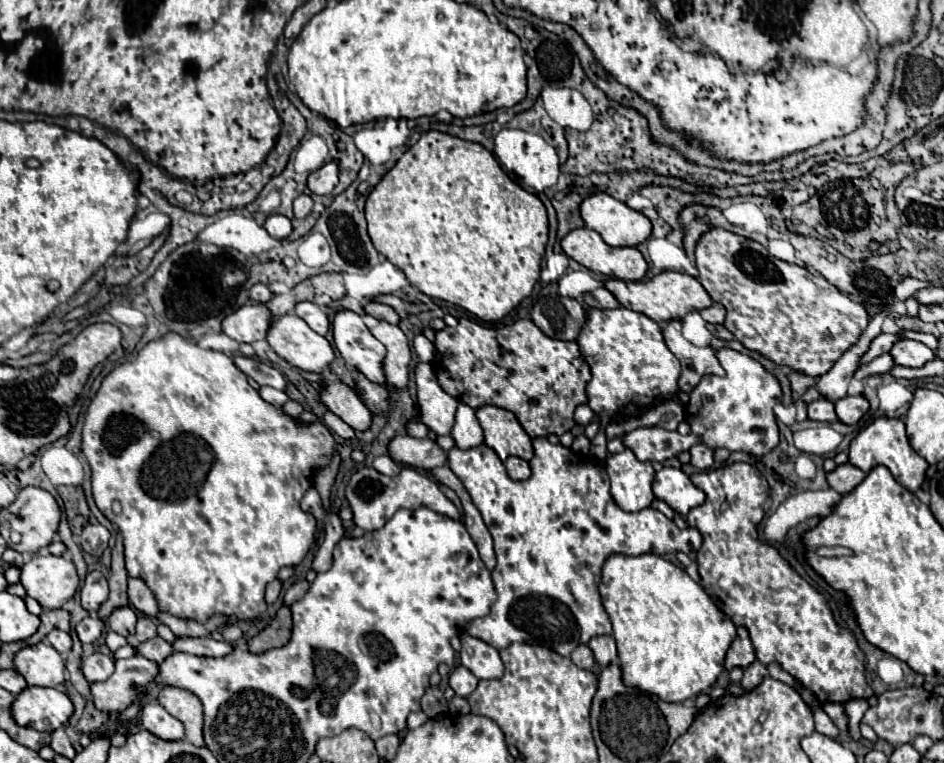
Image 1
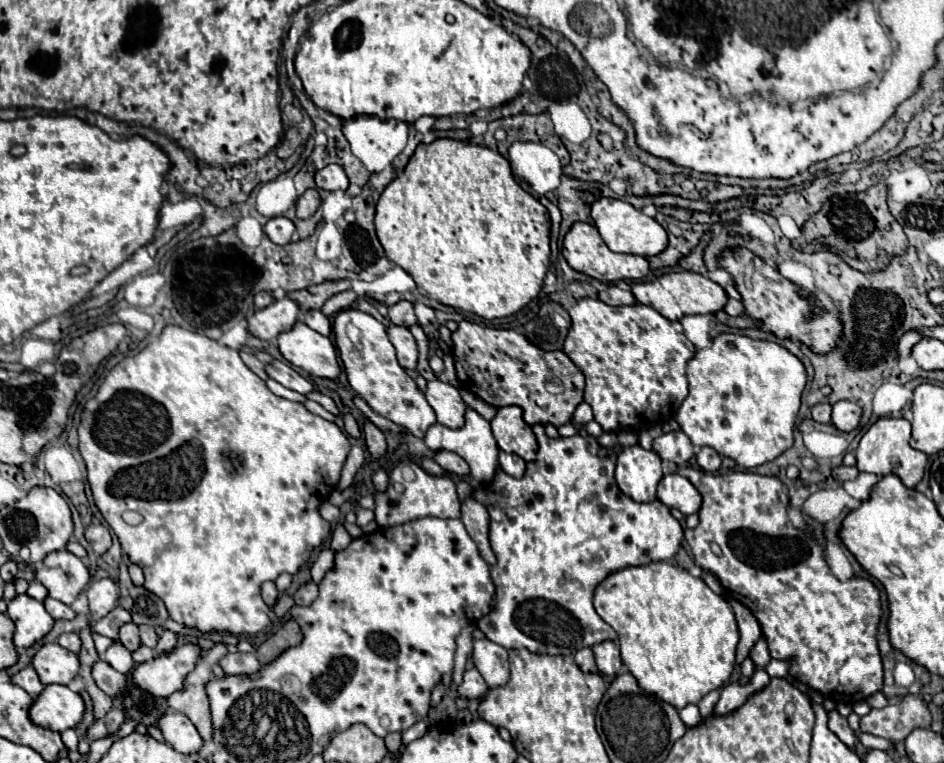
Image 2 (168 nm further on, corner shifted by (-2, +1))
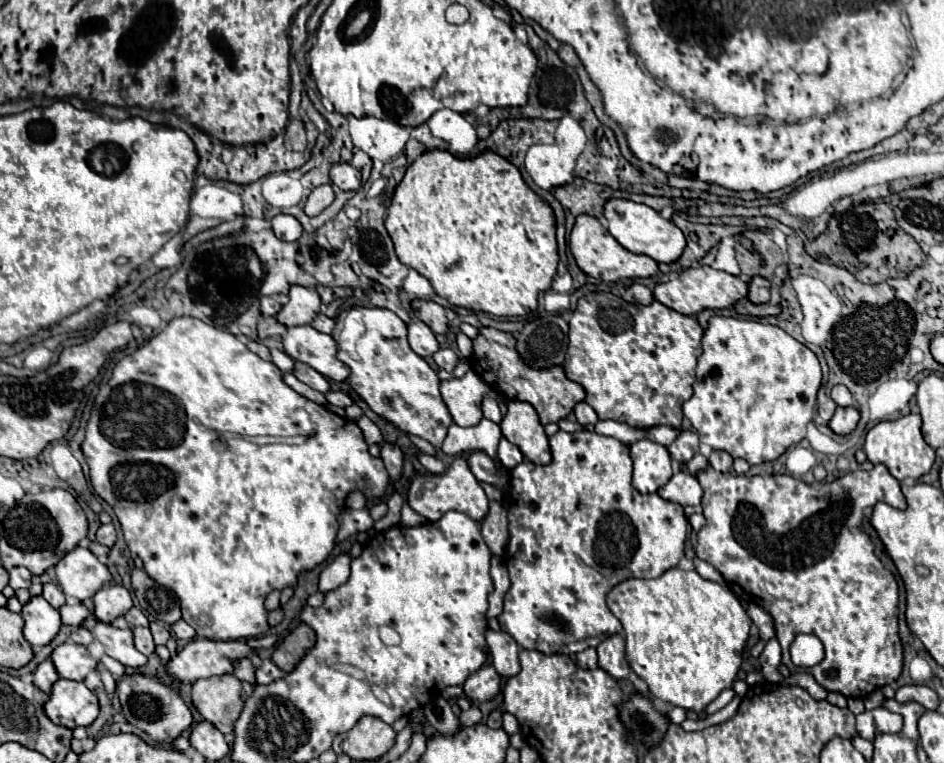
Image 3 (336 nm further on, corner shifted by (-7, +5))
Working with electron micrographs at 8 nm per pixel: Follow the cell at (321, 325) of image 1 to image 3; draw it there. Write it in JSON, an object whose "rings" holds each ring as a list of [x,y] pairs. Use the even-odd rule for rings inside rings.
{"rings":[[[317,314],[317,316],[315,316],[315,320],[311,322],[311,326],[313,326],[315,330],[323,332],[323,334],[331,334],[331,332],[333,332],[333,328],[335,328],[335,322],[333,322],[331,318],[327,318],[325,314]]]}

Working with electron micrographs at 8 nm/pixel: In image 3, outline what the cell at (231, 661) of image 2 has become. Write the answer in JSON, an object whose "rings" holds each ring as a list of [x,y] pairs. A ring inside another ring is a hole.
{"rings":[[[263,660],[261,668],[255,670],[255,678],[257,678],[259,684],[271,684],[271,682],[283,678],[283,676],[285,676],[285,672],[279,670],[279,668],[273,664],[273,660]]]}

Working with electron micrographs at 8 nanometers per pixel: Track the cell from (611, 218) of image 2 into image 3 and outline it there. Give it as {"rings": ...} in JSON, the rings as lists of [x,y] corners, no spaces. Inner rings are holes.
{"rings":[[[609,200],[605,204],[605,218],[609,220],[611,236],[633,254],[645,254],[645,256],[653,258],[655,262],[671,264],[685,250],[687,242],[685,242],[683,232],[671,220],[661,218],[659,212],[655,212],[653,208],[649,208],[645,204],[637,204],[631,200]]]}

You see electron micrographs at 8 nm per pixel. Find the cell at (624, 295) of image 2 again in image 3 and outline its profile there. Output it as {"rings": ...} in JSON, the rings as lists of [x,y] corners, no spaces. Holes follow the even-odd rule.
{"rings":[[[633,284],[633,286],[629,286],[623,298],[629,300],[629,302],[637,302],[637,304],[651,304],[651,302],[655,300],[655,298],[653,298],[653,292],[651,292],[647,286],[643,286],[643,284]]]}

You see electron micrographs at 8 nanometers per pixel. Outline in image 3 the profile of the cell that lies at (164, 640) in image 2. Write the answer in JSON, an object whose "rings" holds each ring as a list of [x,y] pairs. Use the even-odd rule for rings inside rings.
{"rings":[[[179,620],[177,624],[173,624],[171,630],[173,630],[173,634],[175,634],[179,640],[185,640],[185,642],[189,642],[189,640],[193,640],[193,638],[197,636],[197,632],[195,632],[185,620]]]}

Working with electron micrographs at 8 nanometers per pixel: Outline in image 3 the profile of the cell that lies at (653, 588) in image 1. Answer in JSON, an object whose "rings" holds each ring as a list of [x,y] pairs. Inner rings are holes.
{"rings":[[[671,568],[653,580],[629,578],[617,584],[607,594],[607,606],[623,624],[625,658],[629,666],[639,678],[645,680],[653,696],[699,714],[725,688],[733,686],[733,680],[741,668],[741,652],[749,638],[751,618],[739,598],[725,584],[703,580],[695,570],[685,572],[681,568]]]}

